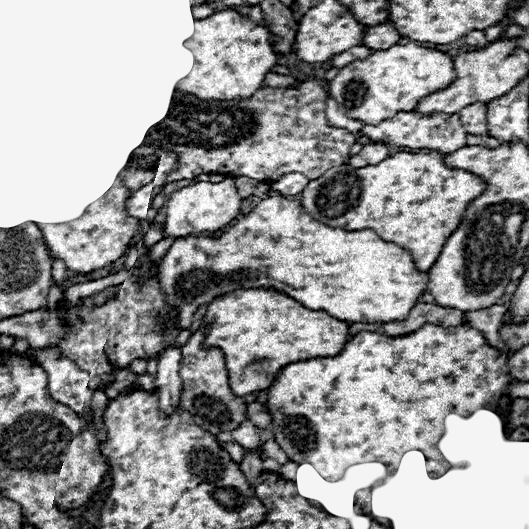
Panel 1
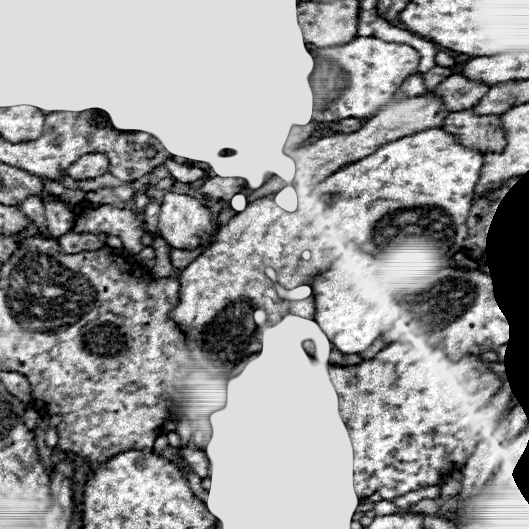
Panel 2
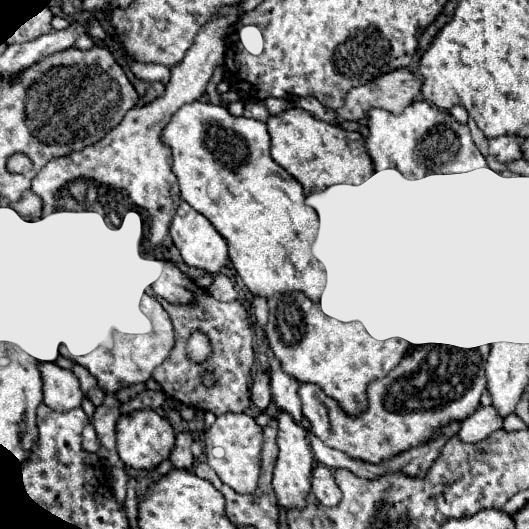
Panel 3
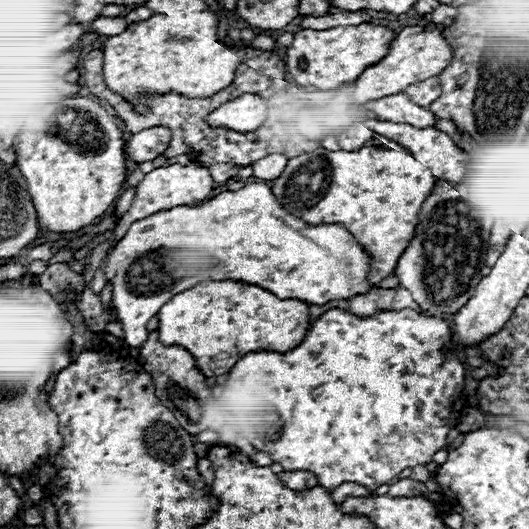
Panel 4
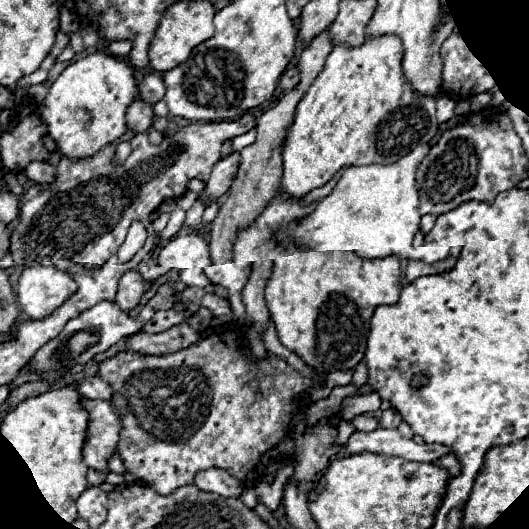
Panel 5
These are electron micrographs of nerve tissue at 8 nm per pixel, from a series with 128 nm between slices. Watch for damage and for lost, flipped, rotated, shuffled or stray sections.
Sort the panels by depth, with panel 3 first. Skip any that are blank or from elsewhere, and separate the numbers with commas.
3, 4, 1, 5, 2

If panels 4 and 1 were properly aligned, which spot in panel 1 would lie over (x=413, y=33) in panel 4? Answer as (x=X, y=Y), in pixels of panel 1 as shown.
(x=461, y=60)

